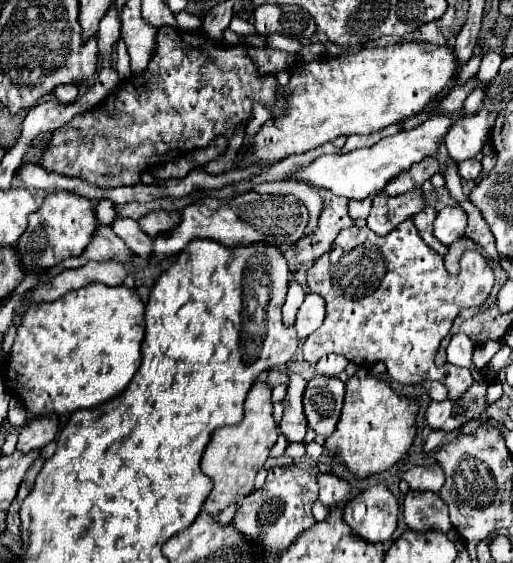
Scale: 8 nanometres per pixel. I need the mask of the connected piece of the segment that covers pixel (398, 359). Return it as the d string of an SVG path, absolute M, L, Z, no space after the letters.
M412 218L404 220L390 234L380 236L380 244L376 244L372 230L366 228L346 228L334 240L330 252L320 256L308 268L308 290L320 294L326 302L326 318L322 326L312 332L302 348L304 360L316 364L324 354L340 354L346 360L358 366L370 366L374 362L384 362L390 378L400 384L418 384L422 380L438 380L448 388L450 400L460 400L464 392L472 384L472 374L468 368L444 364L436 366L434 356L440 348L440 342L450 332L454 318L464 308L482 306L494 286L494 272L486 258L475 250L467 250L461 257L460 272L450 275L442 264L442 256L434 252L420 238Z

